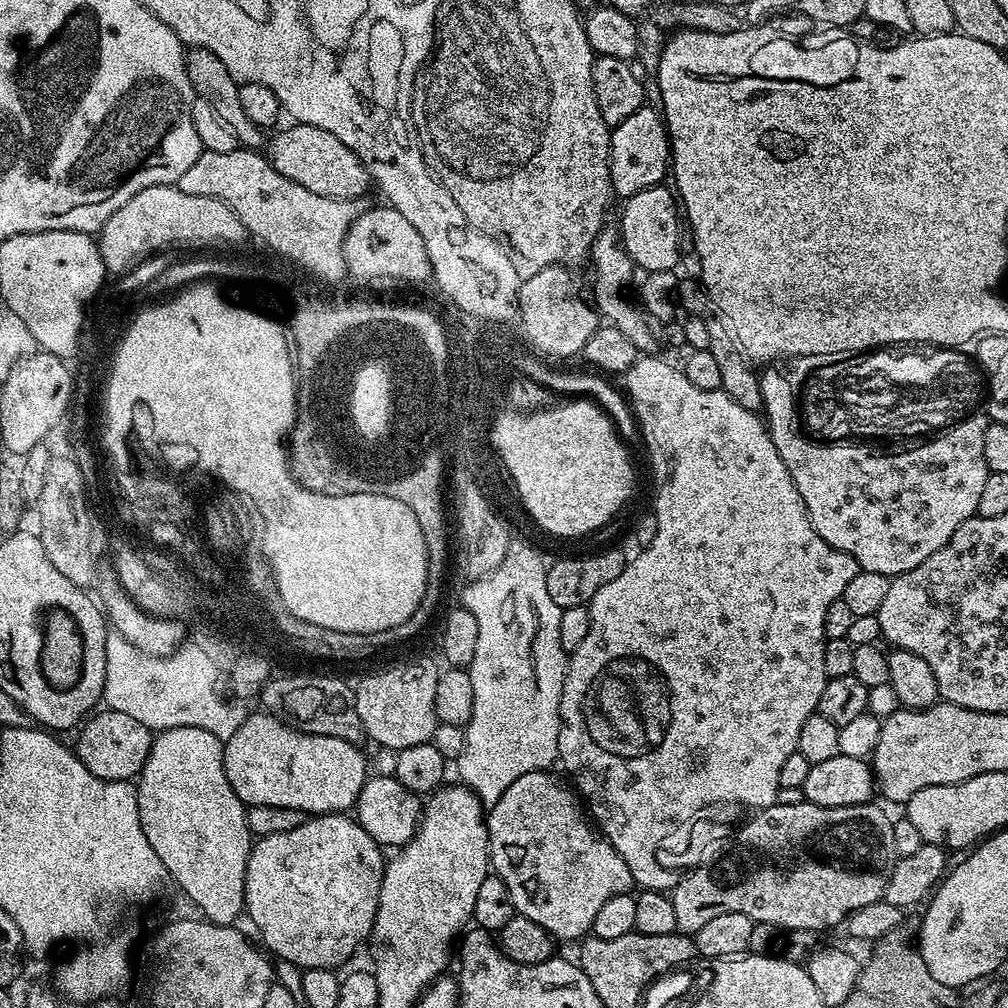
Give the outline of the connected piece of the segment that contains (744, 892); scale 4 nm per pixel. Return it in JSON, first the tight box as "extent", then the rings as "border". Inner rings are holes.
{"extent":[670,802,898,934],"border":[[[807,802],[796,805],[771,804],[769,808],[759,809],[755,813],[753,820],[748,820],[740,829],[736,828],[734,839],[736,838],[737,848],[732,848],[724,856],[724,868],[718,865],[708,865],[708,862],[701,863],[693,867],[681,880],[676,883],[676,887],[671,889],[670,895],[674,902],[674,918],[676,919],[676,931],[681,934],[695,934],[710,922],[710,918],[718,918],[718,914],[746,914],[753,922],[766,922],[772,924],[777,930],[808,930],[823,933],[823,928],[832,928],[843,925],[849,914],[858,910],[862,906],[870,906],[872,902],[883,900],[884,891],[888,885],[888,879],[892,877],[892,870],[896,866],[898,859],[894,850],[894,826],[893,817],[887,816],[876,802],[867,804],[851,804],[850,806],[818,806]]]}

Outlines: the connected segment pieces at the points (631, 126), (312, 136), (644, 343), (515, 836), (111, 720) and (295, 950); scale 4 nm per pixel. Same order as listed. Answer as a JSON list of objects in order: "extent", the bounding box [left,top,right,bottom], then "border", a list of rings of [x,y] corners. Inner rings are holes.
[{"extent":[610,106,670,198],"border":[[[645,106],[634,110],[626,122],[611,129],[610,178],[612,190],[617,197],[627,198],[647,188],[655,188],[663,176],[670,172],[670,141],[668,126],[664,117],[655,107]],[[656,111],[656,112],[655,112]]]},{"extent":[266,122,370,201],"border":[[[295,122],[289,125],[289,128],[281,127],[275,133],[277,136],[267,141],[266,155],[272,168],[278,170],[282,178],[290,178],[290,182],[298,182],[298,186],[322,194],[322,198],[359,201],[368,184],[370,188],[370,173],[358,154],[354,154],[350,146],[342,146],[339,136],[335,136],[330,128]]]},{"extent":[590,226,657,353],"border":[[[605,226],[598,234],[598,238],[594,238],[592,251],[590,253],[590,261],[591,260],[592,268],[596,271],[596,281],[592,284],[590,296],[594,301],[594,307],[597,313],[599,313],[607,323],[612,324],[618,330],[622,330],[622,334],[626,334],[626,338],[630,338],[630,342],[634,342],[637,353],[655,353],[657,349],[656,336],[652,333],[651,328],[653,325],[650,323],[649,317],[645,315],[643,311],[637,310],[637,312],[635,312],[635,310],[632,309],[632,300],[628,297],[628,283],[632,280],[634,265],[630,254],[624,249],[624,241],[620,238],[619,227]]]},{"extent":[487,770,633,942],"border":[[[548,770],[522,774],[522,778],[517,778],[506,794],[487,809],[488,859],[491,871],[506,882],[506,890],[510,890],[519,915],[530,918],[530,922],[538,922],[538,926],[557,941],[576,942],[591,933],[598,910],[609,898],[633,887],[632,875],[626,862],[618,858],[618,850],[610,846],[604,833],[590,819],[577,793],[552,774]]]},{"extent":[74,710,153,781],"border":[[[109,710],[99,712],[89,715],[83,721],[79,729],[80,737],[77,738],[76,744],[74,743],[76,756],[86,766],[86,770],[90,770],[90,774],[98,778],[135,781],[152,749],[153,729],[142,726],[142,722],[129,718],[127,714]]]},{"extent":[244,812,386,970],"border":[[[325,812],[323,814],[312,814],[309,815],[300,826],[294,826],[294,830],[286,830],[286,834],[270,834],[269,836],[259,837],[253,843],[252,853],[250,854],[250,858],[246,862],[246,878],[244,879],[244,907],[246,909],[246,916],[249,916],[252,919],[252,924],[254,927],[260,931],[260,936],[264,939],[263,947],[267,949],[269,953],[273,957],[285,960],[286,962],[290,962],[291,964],[295,964],[297,968],[303,970],[306,968],[330,968],[333,970],[339,969],[339,964],[344,964],[348,959],[351,958],[352,955],[356,952],[356,947],[359,946],[360,943],[367,941],[369,937],[372,935],[372,927],[374,926],[374,918],[376,917],[376,911],[378,910],[378,898],[380,897],[380,887],[382,886],[382,878],[384,877],[384,866],[386,863],[386,856],[383,856],[381,845],[376,844],[374,842],[374,838],[370,838],[370,834],[366,834],[366,830],[362,830],[362,826],[348,814],[341,814],[338,812]]]}]

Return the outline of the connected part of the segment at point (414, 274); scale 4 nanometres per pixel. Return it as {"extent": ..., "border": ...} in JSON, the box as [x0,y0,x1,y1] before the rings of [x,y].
{"extent":[344,206,432,280],"border":[[[391,206],[372,208],[369,212],[361,211],[350,226],[344,239],[344,266],[349,273],[356,276],[365,276],[372,280],[375,276],[389,276],[392,280],[428,280],[432,275],[432,267],[426,254],[426,242],[422,242],[422,234],[398,214],[398,210]]]}

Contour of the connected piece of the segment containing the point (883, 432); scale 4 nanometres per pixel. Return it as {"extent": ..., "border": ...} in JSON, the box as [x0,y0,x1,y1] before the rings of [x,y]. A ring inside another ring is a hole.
{"extent":[798,350,982,442],"border":[[[869,350],[859,354],[844,354],[839,358],[829,359],[827,362],[821,363],[821,366],[816,366],[811,369],[814,378],[807,375],[803,377],[801,387],[798,392],[798,416],[802,421],[803,427],[807,429],[813,437],[819,438],[824,442],[844,442],[849,438],[876,438],[872,436],[896,436],[899,432],[916,432],[919,428],[936,428],[932,430],[943,430],[953,424],[957,424],[959,420],[965,416],[977,411],[976,403],[981,403],[982,400],[982,372],[979,367],[968,356],[963,356],[965,353],[960,350],[928,350],[923,356],[923,351],[908,350],[905,356],[895,356],[895,351],[892,350]]]}

